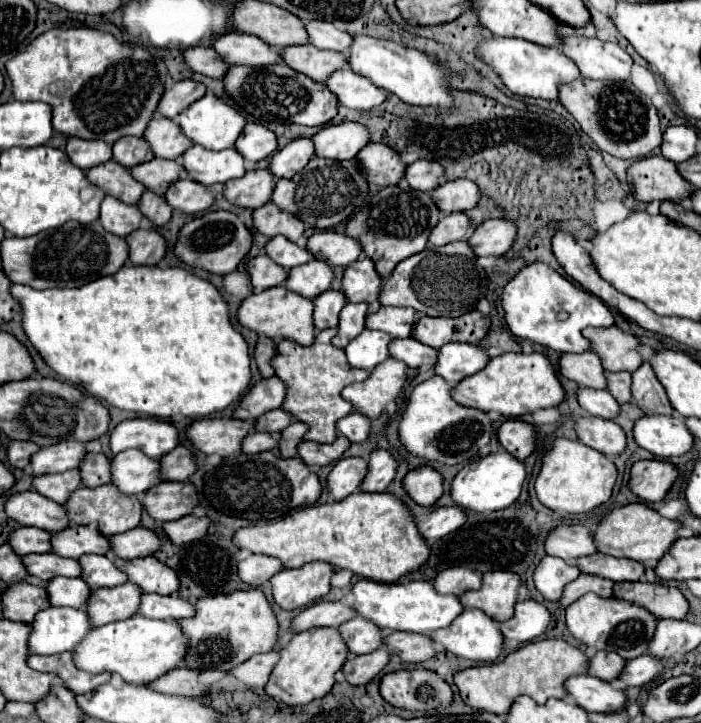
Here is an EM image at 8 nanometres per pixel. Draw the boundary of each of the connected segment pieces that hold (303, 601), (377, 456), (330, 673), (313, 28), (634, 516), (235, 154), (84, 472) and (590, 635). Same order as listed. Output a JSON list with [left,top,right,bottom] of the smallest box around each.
[[271,563,335,611],[361,449,397,491],[265,627,349,705],[305,21,353,53],[595,503,681,563],[181,145,247,187],[79,453,111,487],[567,593,659,659]]

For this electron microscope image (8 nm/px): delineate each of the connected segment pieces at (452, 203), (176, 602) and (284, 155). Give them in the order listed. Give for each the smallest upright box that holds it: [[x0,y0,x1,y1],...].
[[431,179,481,213],[139,593,195,619],[269,139,315,179]]

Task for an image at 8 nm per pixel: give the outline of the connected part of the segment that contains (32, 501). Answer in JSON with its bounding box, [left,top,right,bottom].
[5,491,71,533]

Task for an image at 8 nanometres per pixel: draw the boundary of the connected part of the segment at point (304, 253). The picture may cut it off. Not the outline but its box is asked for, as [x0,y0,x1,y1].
[265,235,315,269]

